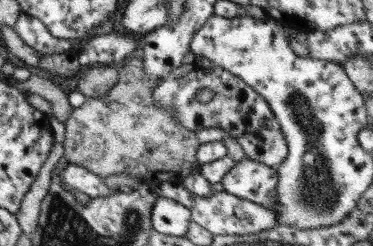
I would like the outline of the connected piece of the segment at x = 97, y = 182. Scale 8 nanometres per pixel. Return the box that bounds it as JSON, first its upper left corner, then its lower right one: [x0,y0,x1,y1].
[61,164,124,198]

